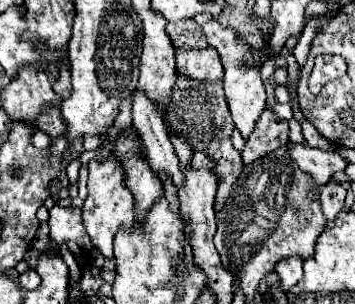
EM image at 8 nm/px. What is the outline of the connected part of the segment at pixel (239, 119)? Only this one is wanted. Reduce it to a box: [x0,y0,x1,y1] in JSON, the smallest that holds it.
[203,20,265,140]

